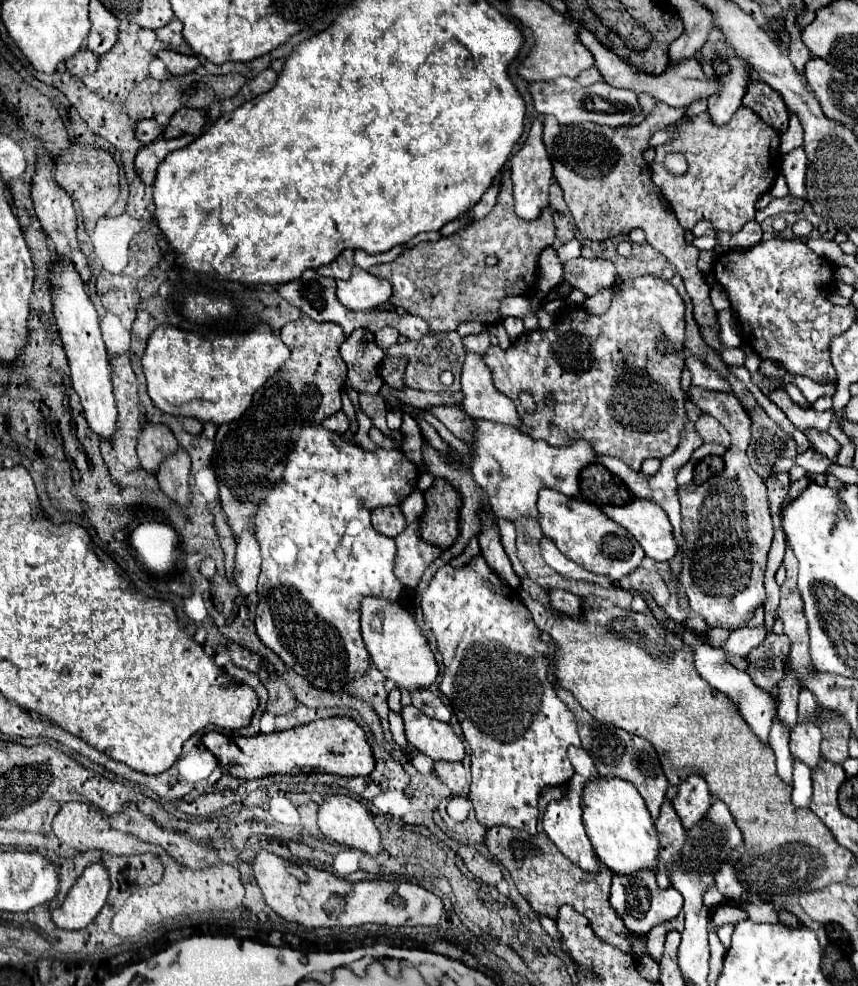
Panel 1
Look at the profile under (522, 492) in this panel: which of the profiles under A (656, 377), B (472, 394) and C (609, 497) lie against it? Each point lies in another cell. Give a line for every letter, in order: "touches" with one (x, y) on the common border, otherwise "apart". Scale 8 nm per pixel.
A: touches (561, 445)
B: touches (498, 423)
C: touches (578, 477)

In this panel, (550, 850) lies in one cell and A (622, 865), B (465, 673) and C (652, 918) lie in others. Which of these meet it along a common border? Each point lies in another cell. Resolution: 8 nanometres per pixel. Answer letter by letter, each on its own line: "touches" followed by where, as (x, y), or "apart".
A: touches (606, 868)
B: touches (514, 829)
C: touches (615, 911)

